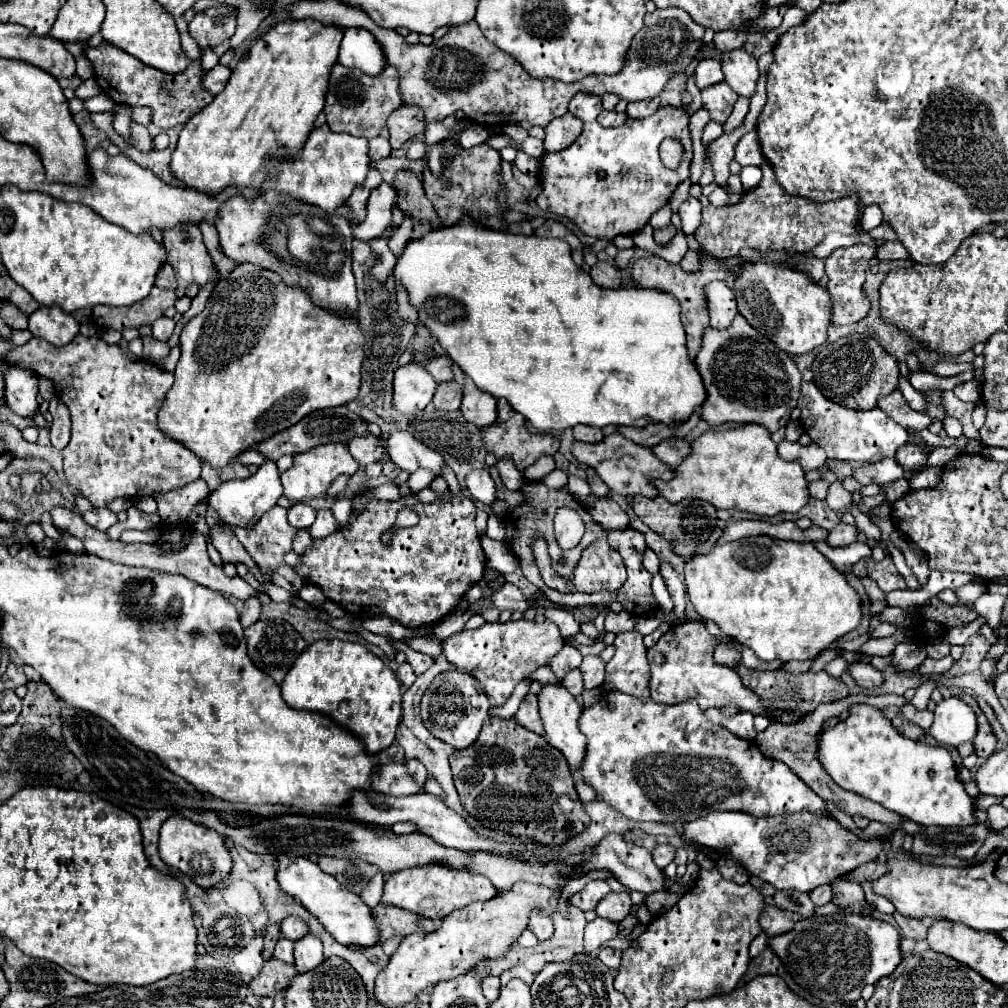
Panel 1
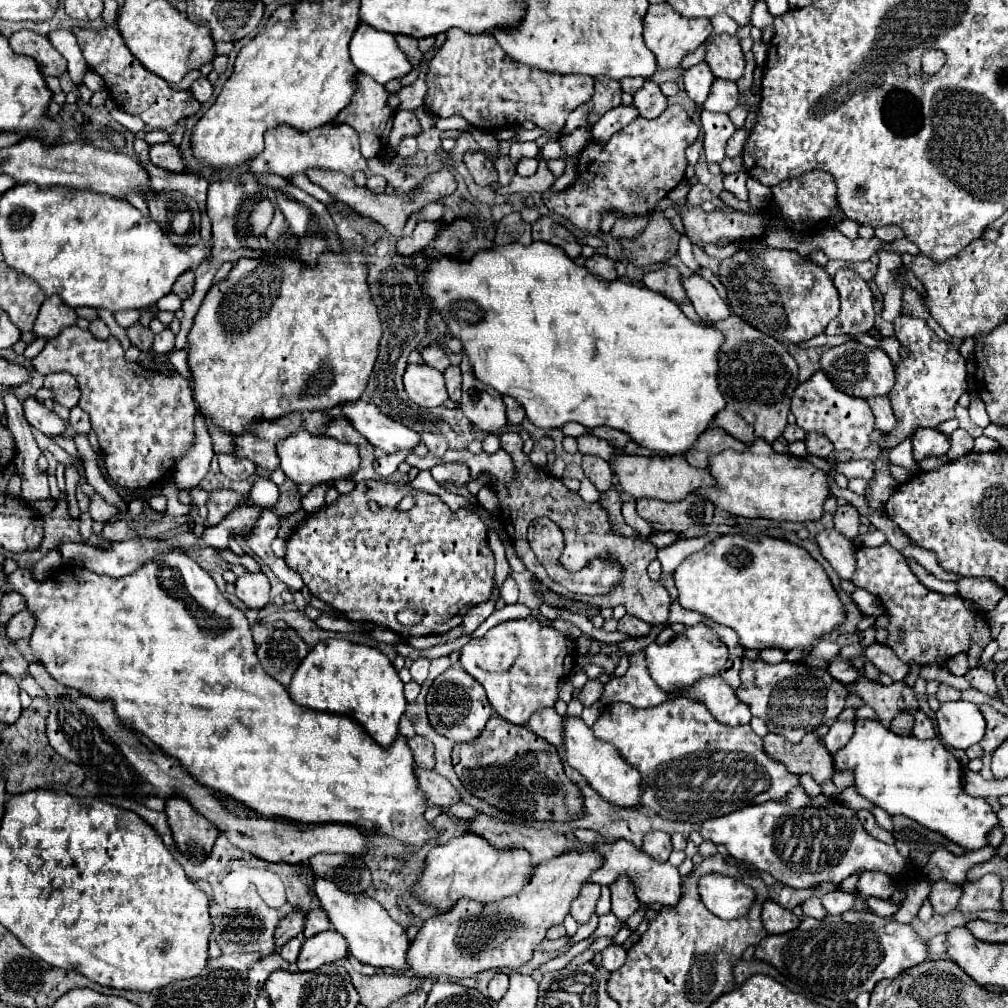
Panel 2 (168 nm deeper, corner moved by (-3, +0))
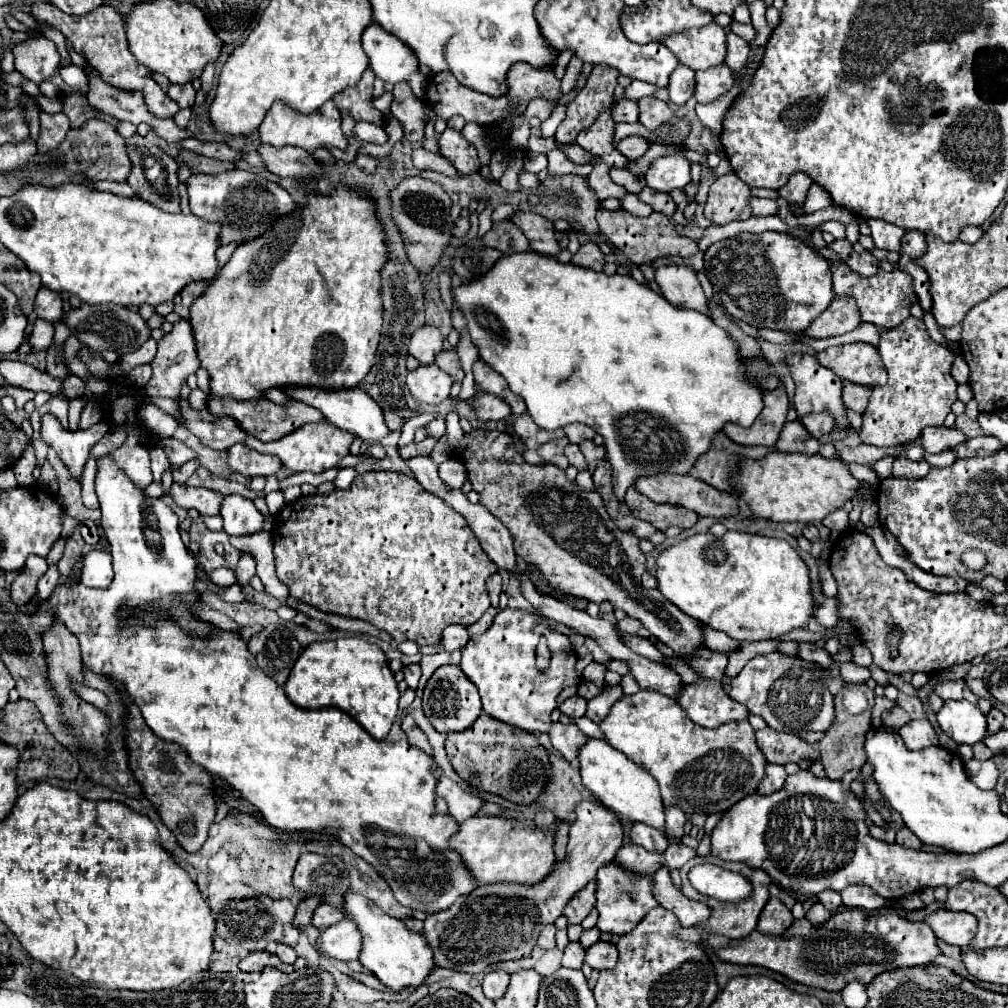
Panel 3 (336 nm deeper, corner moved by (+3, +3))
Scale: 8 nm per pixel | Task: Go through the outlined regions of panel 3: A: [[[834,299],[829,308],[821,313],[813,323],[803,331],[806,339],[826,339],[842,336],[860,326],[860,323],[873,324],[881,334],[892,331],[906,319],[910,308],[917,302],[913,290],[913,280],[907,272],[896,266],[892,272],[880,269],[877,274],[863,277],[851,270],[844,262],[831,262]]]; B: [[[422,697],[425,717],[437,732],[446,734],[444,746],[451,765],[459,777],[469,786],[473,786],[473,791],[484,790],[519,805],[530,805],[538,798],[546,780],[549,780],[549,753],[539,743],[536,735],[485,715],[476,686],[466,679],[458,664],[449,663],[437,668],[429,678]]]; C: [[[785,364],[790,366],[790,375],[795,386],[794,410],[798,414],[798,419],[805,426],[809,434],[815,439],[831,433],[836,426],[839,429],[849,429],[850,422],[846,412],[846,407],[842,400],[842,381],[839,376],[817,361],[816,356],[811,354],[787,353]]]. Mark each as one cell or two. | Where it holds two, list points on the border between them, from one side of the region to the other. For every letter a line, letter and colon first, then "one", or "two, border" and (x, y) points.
A: two, border (834, 297), (845, 295), (851, 298), (856, 305), (860, 322)
B: two, border (482, 712), (468, 727), (446, 734)
C: two, border (800, 419), (809, 412), (829, 411), (834, 417), (836, 425)

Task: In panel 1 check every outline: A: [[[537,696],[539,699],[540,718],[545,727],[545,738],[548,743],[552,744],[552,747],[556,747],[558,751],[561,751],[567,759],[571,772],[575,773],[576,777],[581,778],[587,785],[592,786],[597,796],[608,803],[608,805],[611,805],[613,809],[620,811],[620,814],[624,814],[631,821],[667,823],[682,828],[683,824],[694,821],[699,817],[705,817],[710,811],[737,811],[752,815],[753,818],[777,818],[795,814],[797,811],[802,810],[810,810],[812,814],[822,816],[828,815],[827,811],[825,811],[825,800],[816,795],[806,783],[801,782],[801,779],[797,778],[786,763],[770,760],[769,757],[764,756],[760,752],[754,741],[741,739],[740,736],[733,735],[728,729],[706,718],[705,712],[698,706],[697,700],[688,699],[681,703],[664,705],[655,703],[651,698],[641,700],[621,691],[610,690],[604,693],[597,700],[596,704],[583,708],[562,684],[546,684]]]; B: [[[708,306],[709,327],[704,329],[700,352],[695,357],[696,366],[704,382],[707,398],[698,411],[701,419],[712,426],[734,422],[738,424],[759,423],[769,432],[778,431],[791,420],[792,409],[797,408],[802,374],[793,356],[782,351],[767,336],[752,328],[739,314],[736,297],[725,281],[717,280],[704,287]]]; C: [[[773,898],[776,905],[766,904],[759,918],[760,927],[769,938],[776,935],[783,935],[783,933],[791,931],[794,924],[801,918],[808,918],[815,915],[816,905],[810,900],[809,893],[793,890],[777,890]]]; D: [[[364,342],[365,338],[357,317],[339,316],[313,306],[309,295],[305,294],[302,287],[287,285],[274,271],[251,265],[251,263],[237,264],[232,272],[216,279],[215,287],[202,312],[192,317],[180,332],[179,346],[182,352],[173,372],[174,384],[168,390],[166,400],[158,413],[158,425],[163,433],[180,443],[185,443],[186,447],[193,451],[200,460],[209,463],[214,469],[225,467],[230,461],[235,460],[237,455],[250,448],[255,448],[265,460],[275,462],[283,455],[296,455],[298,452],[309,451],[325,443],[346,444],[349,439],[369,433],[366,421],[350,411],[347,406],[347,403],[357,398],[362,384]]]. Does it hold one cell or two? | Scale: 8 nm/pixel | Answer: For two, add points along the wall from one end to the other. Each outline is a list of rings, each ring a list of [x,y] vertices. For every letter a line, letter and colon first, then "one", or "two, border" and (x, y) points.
A: two, border (583, 708), (577, 726), (586, 740), (586, 749), (584, 758), (575, 774)
B: two, border (738, 314), (723, 329), (709, 326)
C: two, border (774, 905), (792, 910), (801, 917)
D: two, border (346, 406), (338, 405), (313, 410), (292, 426), (268, 436), (255, 447)

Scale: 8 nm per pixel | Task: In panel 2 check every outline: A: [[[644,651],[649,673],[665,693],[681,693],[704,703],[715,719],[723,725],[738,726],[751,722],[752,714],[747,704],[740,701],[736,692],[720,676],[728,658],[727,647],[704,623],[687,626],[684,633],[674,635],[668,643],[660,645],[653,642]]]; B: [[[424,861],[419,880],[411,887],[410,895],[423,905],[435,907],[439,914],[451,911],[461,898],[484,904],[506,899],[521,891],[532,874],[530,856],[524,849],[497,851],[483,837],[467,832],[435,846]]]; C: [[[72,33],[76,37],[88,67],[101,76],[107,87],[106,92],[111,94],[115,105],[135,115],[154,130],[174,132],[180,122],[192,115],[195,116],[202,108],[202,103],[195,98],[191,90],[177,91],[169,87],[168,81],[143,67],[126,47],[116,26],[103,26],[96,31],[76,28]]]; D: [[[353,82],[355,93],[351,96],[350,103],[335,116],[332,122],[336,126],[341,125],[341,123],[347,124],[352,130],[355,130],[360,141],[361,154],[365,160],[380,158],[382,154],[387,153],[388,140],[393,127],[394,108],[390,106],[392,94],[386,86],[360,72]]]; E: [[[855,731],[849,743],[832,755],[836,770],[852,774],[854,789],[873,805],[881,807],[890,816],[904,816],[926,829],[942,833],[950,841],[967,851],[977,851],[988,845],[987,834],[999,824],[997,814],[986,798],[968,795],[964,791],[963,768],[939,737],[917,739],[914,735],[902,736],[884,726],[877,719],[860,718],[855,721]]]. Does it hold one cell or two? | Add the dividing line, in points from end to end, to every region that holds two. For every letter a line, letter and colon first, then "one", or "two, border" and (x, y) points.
A: two, border (719, 676), (704, 677), (692, 688), (684, 689), (680, 692)
B: one
C: one
D: one
E: one

